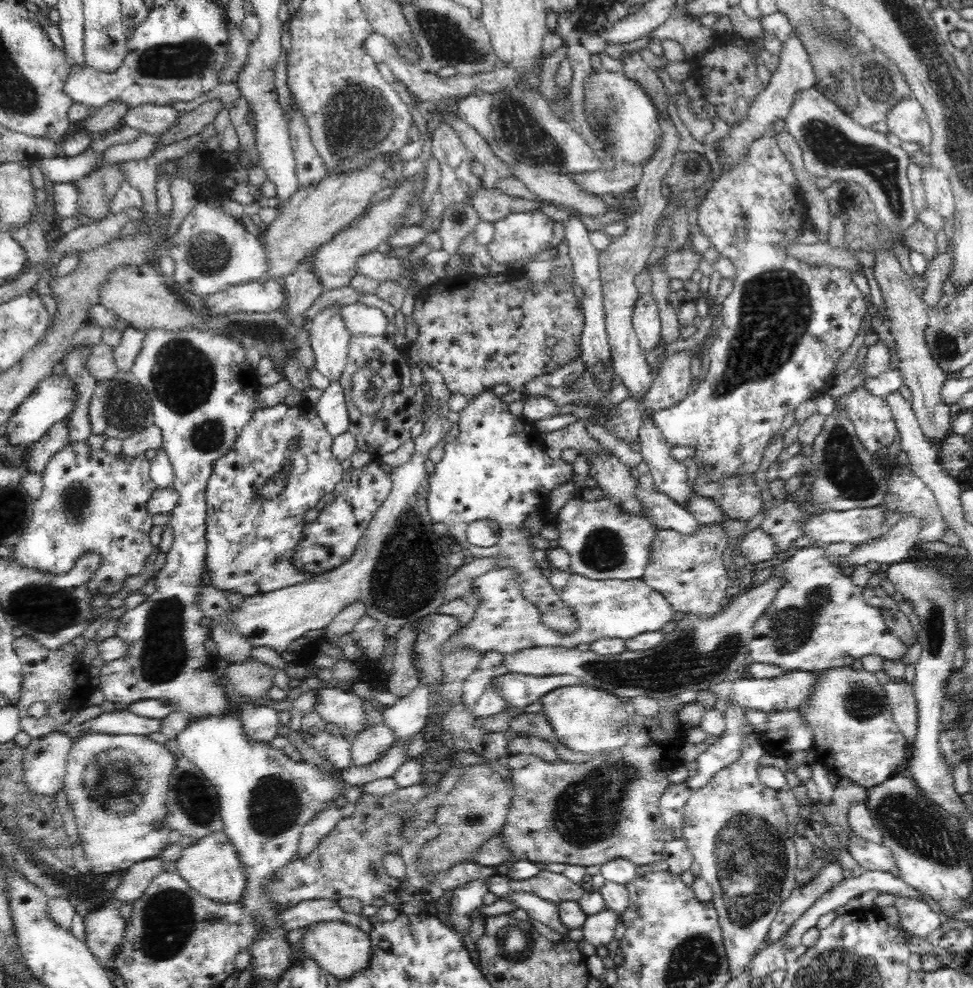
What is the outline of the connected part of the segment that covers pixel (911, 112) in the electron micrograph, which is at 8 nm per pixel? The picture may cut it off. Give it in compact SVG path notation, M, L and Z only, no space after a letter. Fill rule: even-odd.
M905 99L898 102L884 122L902 142L916 142L923 151L928 151L933 133L930 120L918 100Z

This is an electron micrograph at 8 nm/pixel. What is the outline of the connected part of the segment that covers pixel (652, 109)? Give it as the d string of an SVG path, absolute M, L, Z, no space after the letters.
M605 69L603 71L594 70L584 81L588 123L615 163L644 166L660 150L660 142L665 136L658 118L658 109L642 86L634 83L624 73L607 72Z

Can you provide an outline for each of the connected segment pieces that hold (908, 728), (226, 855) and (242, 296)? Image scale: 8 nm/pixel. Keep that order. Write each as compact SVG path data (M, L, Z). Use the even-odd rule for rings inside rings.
M891 680L884 684L891 713L909 746L917 735L918 707L913 684Z
M223 830L207 834L203 839L183 848L176 864L178 874L203 898L216 903L238 903L241 900L246 888L246 875L243 874L242 863Z
M254 280L227 288L222 292L205 297L204 305L210 315L229 312L270 312L283 309L286 300L284 283L273 280Z

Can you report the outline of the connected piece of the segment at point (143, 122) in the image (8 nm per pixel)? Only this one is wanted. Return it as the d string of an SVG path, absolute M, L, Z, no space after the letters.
M142 104L129 108L124 125L143 134L159 135L176 125L182 114L169 105Z

